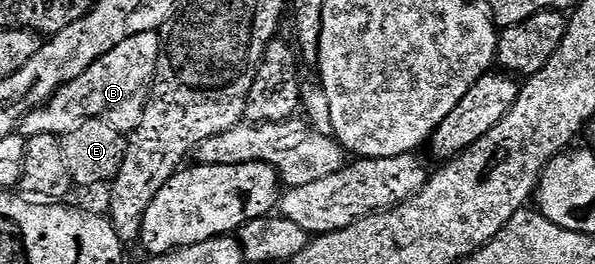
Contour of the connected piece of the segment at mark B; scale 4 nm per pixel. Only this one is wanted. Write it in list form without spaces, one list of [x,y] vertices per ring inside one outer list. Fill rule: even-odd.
[[[146,31],[129,41],[121,41],[117,49],[105,53],[81,77],[69,81],[42,105],[27,112],[17,126],[18,134],[57,135],[71,131],[87,119],[106,119],[117,130],[130,133],[141,121],[157,69],[160,44],[159,31]]]

